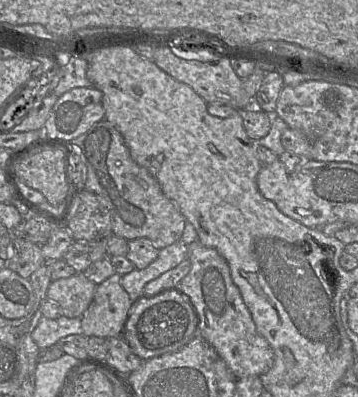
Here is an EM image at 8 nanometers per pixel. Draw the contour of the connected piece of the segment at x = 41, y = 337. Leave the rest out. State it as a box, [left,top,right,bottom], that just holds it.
[32,315,83,349]

